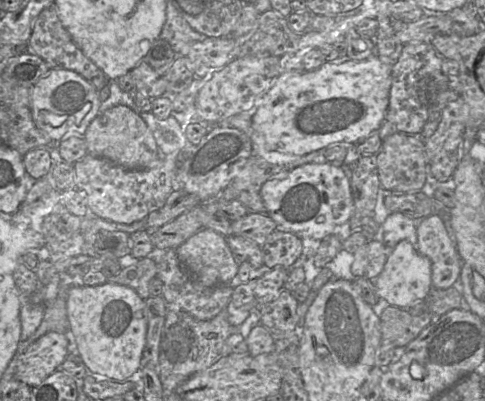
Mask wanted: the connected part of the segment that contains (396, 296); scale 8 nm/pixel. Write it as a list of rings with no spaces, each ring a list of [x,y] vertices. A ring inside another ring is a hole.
[[[407,240],[400,241],[387,256],[381,273],[373,280],[377,297],[388,305],[409,309],[415,303],[426,300],[432,291],[432,264]]]

